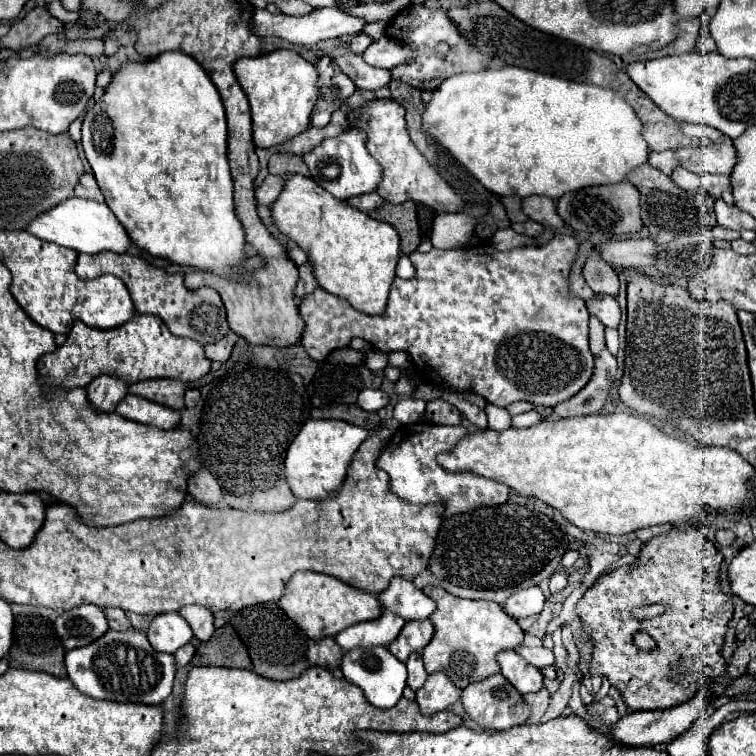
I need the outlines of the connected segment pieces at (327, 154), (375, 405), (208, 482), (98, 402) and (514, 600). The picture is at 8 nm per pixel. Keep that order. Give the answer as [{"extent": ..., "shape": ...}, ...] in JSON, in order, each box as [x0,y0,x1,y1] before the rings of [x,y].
[{"extent":[303,128,381,200],"shape":[[[349,128],[349,130],[345,130],[343,134],[339,134],[335,138],[325,138],[311,152],[303,154],[303,160],[309,168],[311,178],[321,188],[331,192],[339,200],[347,200],[351,196],[373,192],[377,188],[377,184],[381,182],[381,168],[379,168],[377,160],[367,152],[365,138],[367,136],[361,130]]]},{"extent":[357,388,389,412],"shape":[[[371,388],[359,392],[359,400],[357,400],[357,404],[359,404],[363,410],[367,410],[367,412],[377,412],[377,410],[381,410],[387,402],[389,402],[387,392],[383,392],[383,390],[371,390]]]},{"extent":[189,470,221,506],"shape":[[[201,470],[199,474],[191,476],[189,480],[189,494],[203,506],[215,506],[221,502],[221,486],[217,484],[215,476],[207,470]]]},{"extent":[85,376,127,412],"shape":[[[99,376],[85,388],[85,392],[93,410],[113,412],[115,406],[125,398],[127,384],[113,376]]]},{"extent":[505,586,545,618],"shape":[[[531,586],[525,590],[519,590],[509,596],[505,602],[505,612],[513,618],[523,618],[523,616],[537,616],[543,610],[545,596],[539,586]]]}]

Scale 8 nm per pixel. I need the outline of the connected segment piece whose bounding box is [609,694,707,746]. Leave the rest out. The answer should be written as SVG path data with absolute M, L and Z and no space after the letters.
M697 694L687 704L677 704L675 708L665 708L665 710L655 710L655 712L631 712L625 718L621 718L613 730L609 732L619 744L625 746L657 746L657 744L667 744L669 740L681 736L691 724L707 710L707 698L705 694Z

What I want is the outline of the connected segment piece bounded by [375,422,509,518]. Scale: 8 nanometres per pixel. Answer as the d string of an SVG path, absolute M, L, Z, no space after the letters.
M415 422L415 424L399 426L397 432L391 436L391 442L387 442L387 448L383 448L383 452L379 454L379 460L377 460L375 466L389 474L389 488L401 500L407 500L409 504L433 504L433 502L439 502L445 508L445 512L443 512L445 518L451 518L451 516L457 516L457 514L463 514L463 512L469 512L469 510L475 510L475 508L483 508L483 506L505 504L507 496L509 496L509 488L505 484L495 482L495 480L487 480L487 478L481 478L481 476L473 476L471 472L451 474L451 472L443 470L435 462L437 454L449 452L457 444L457 440L461 436L465 436L465 434L469 434L469 430L463 428L463 426L437 426L437 424L429 424L429 422Z

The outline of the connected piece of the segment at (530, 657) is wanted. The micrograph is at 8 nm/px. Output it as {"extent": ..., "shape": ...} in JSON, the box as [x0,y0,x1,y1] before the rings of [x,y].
{"extent":[517,646,553,668],"shape":[[[519,646],[517,652],[519,652],[529,664],[533,664],[533,666],[537,666],[537,668],[545,668],[545,666],[553,664],[553,652],[547,650],[547,648],[543,648],[543,646],[541,646],[541,648],[525,648],[525,646]]]}

